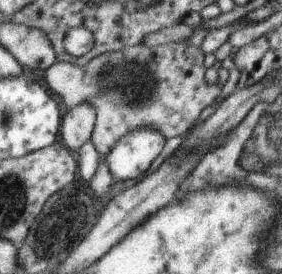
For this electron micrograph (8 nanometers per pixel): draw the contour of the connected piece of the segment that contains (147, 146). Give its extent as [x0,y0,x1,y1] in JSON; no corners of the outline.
[107,128,167,181]

